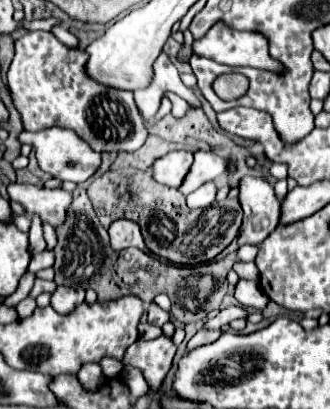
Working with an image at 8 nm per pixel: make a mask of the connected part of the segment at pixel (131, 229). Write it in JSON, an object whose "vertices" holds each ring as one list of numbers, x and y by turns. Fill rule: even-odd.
{"vertices":[[116,220,110,224,108,228,108,234,110,234,110,246,114,250,124,250,124,248,130,248,130,246,136,246,140,250,148,250,146,244,144,244,144,238,140,234,140,226,132,220]]}

